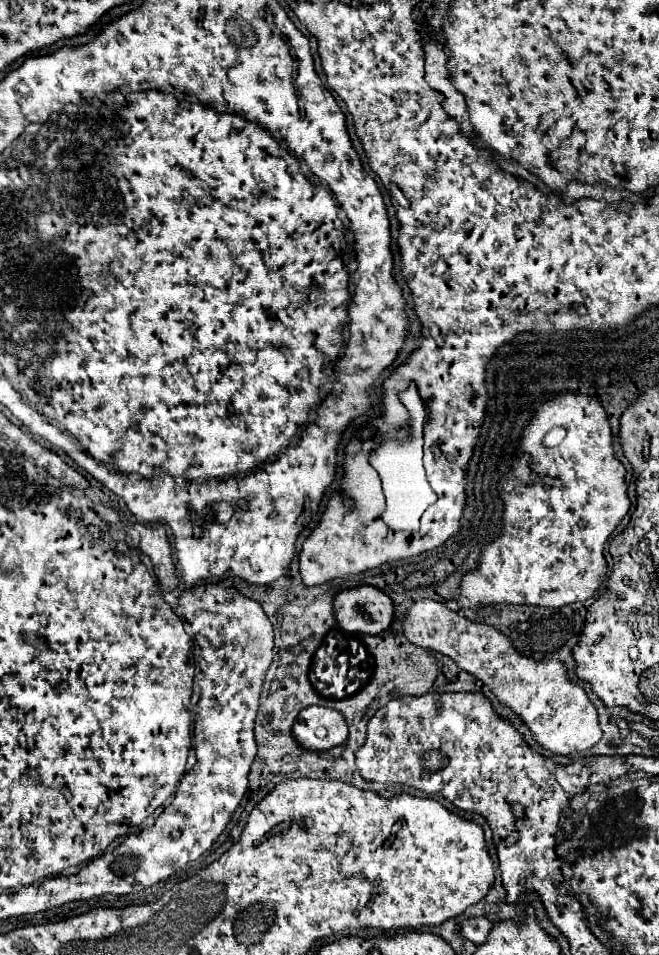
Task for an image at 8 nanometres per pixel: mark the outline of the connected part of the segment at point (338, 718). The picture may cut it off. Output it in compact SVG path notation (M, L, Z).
M309 706L299 712L293 734L307 750L329 750L349 738L349 728L341 712L327 706Z

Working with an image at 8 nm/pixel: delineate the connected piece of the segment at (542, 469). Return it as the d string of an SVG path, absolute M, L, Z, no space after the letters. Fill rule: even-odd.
M561 394L543 402L535 402L535 416L529 422L527 432L523 432L521 450L533 454L531 470L541 480L533 482L531 486L517 486L513 492L503 494L505 500L503 532L497 540L491 542L491 546L483 550L479 568L463 576L461 594L457 600L447 602L449 608L461 610L489 602L519 602L531 606L561 608L573 602L585 602L597 592L607 574L607 560L603 556L603 546L617 528L617 524L623 520L623 516L629 512L623 466L615 458L611 440L613 436L607 422L607 414L597 400L587 398L583 394ZM555 426L565 428L567 436L559 446L547 448L543 444L543 438ZM543 476L553 478L555 482L543 482Z

